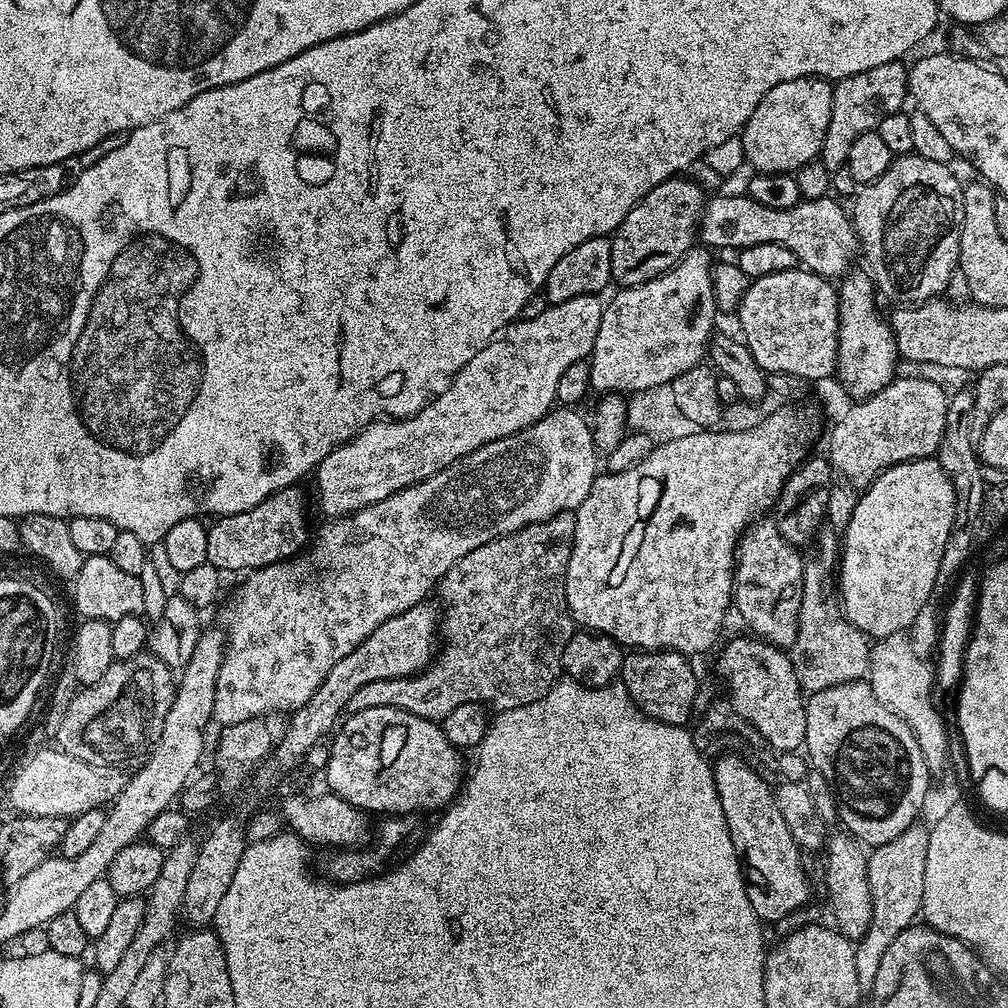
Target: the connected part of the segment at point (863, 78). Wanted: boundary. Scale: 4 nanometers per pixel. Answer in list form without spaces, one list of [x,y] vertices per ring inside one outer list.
[[[900,60],[874,66],[874,70],[859,72],[835,81],[832,90],[830,126],[826,126],[826,138],[822,138],[822,150],[818,159],[830,169],[847,165],[850,146],[862,134],[873,131],[886,114],[894,114],[905,107],[908,94],[908,68]]]

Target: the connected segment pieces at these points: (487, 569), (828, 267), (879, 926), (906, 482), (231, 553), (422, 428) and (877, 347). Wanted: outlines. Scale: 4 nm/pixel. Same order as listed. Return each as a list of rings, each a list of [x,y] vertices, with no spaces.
[[[575,511],[556,512],[549,520],[527,524],[517,532],[494,538],[478,546],[478,550],[470,550],[470,554],[458,558],[438,585],[438,593],[448,609],[442,612],[443,644],[431,665],[416,675],[372,681],[362,686],[348,700],[347,711],[397,708],[440,722],[450,710],[463,704],[478,704],[505,712],[542,699],[561,679],[562,654],[574,631],[574,621],[566,602],[566,570],[575,529]]]
[[[716,194],[705,203],[698,221],[698,240],[701,245],[712,248],[732,248],[739,250],[746,246],[759,246],[762,242],[778,242],[786,246],[796,255],[797,261],[807,271],[825,278],[840,278],[853,267],[852,259],[857,259],[861,251],[860,240],[856,237],[856,226],[852,223],[851,215],[835,199],[823,200],[801,199],[799,204],[790,206],[786,210],[770,210],[770,206],[762,206],[762,202],[754,202],[747,194],[740,196],[720,196]]]
[[[917,822],[910,825],[898,838],[894,838],[885,844],[875,845],[868,852],[868,881],[870,882],[870,902],[872,913],[870,914],[870,930],[856,944],[854,954],[854,970],[858,970],[858,986],[861,993],[871,993],[874,986],[874,978],[878,978],[878,965],[882,962],[882,954],[902,934],[902,930],[913,927],[917,923],[924,907],[924,879],[926,878],[926,850],[928,849],[929,829],[923,828],[923,823]]]
[[[925,458],[923,460],[908,460],[905,464],[896,464],[893,468],[888,468],[881,472],[871,484],[867,485],[859,493],[857,506],[854,508],[853,517],[850,518],[849,528],[842,533],[842,551],[838,556],[838,591],[840,594],[840,602],[844,606],[844,615],[848,621],[863,632],[865,636],[873,641],[884,640],[890,635],[896,635],[899,632],[907,633],[912,627],[920,612],[929,607],[928,599],[932,596],[936,584],[940,580],[940,567],[942,566],[942,554],[946,550],[946,542],[952,533],[954,526],[954,518],[956,517],[956,495],[954,494],[954,486],[950,482],[950,478],[946,474],[946,470],[942,470],[939,460],[935,458]]]
[[[299,485],[284,487],[250,510],[219,517],[208,528],[208,563],[226,574],[243,573],[295,557],[308,540],[306,496],[302,489]]]
[[[599,295],[570,298],[570,302],[549,304],[546,310],[542,310],[542,314],[538,314],[538,318],[519,319],[509,324],[499,336],[489,340],[485,348],[478,350],[478,354],[474,354],[474,358],[470,358],[470,362],[466,362],[466,366],[462,366],[462,370],[449,380],[447,390],[440,393],[439,396],[433,396],[421,412],[415,412],[412,416],[403,418],[381,418],[366,425],[347,444],[339,444],[330,454],[326,454],[326,458],[322,458],[322,462],[314,470],[314,477],[316,476],[316,500],[320,503],[321,510],[328,515],[325,517],[351,516],[352,513],[359,512],[360,509],[370,506],[374,502],[382,502],[382,498],[390,498],[390,494],[394,494],[398,490],[408,488],[412,484],[417,484],[434,474],[438,474],[443,468],[450,466],[456,460],[460,460],[466,454],[470,454],[498,438],[506,438],[510,434],[514,434],[518,430],[538,422],[547,412],[553,411],[554,405],[557,403],[556,391],[558,390],[558,381],[562,378],[563,372],[569,366],[574,366],[574,362],[588,360],[592,355],[592,347],[598,338],[598,326],[602,322],[602,314],[604,313],[605,301],[600,299]]]
[[[849,271],[838,284],[838,322],[840,323],[840,329],[836,332],[838,334],[838,342],[836,343],[835,371],[835,375],[848,391],[853,401],[864,400],[868,396],[878,394],[878,390],[882,390],[887,384],[891,384],[897,375],[896,360],[898,361],[896,339],[892,333],[892,327],[886,319],[885,313],[883,316],[880,313],[879,306],[876,305],[878,289],[873,284],[872,277],[867,271],[856,271]]]

